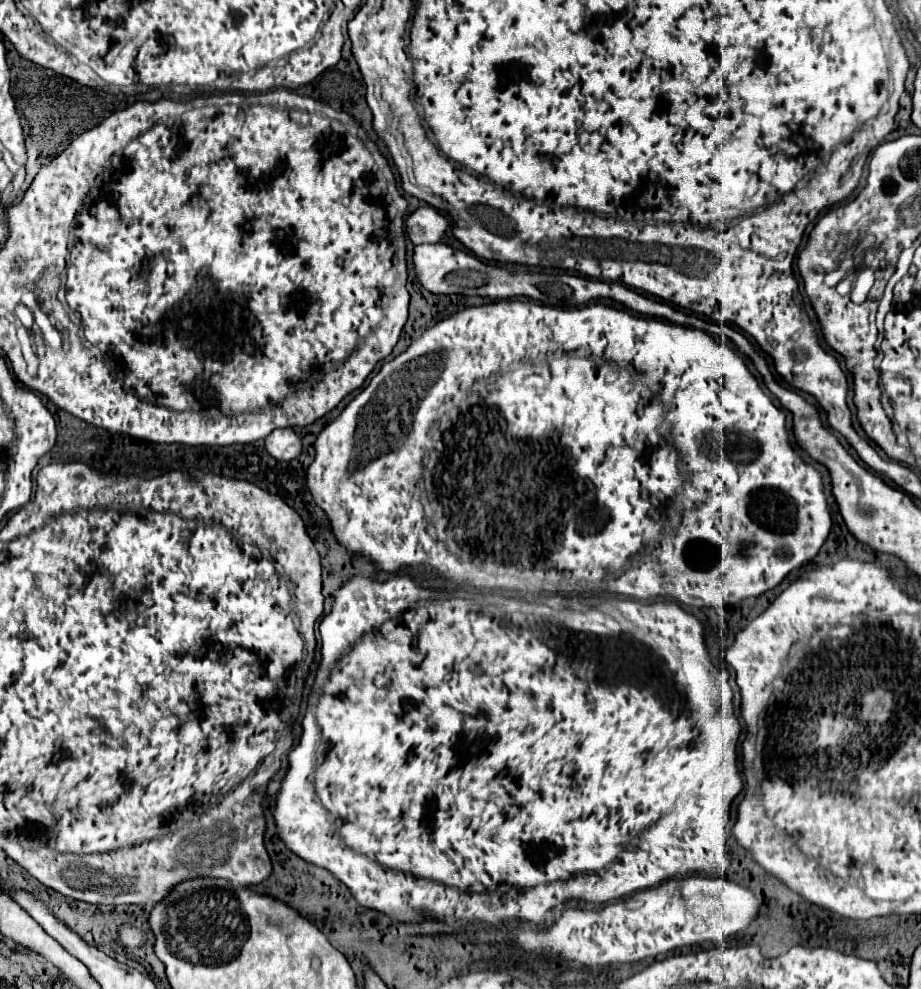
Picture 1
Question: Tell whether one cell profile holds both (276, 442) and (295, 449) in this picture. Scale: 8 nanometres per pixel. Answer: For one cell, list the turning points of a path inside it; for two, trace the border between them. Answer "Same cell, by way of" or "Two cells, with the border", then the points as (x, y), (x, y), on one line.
Same cell, by way of (296, 441)

